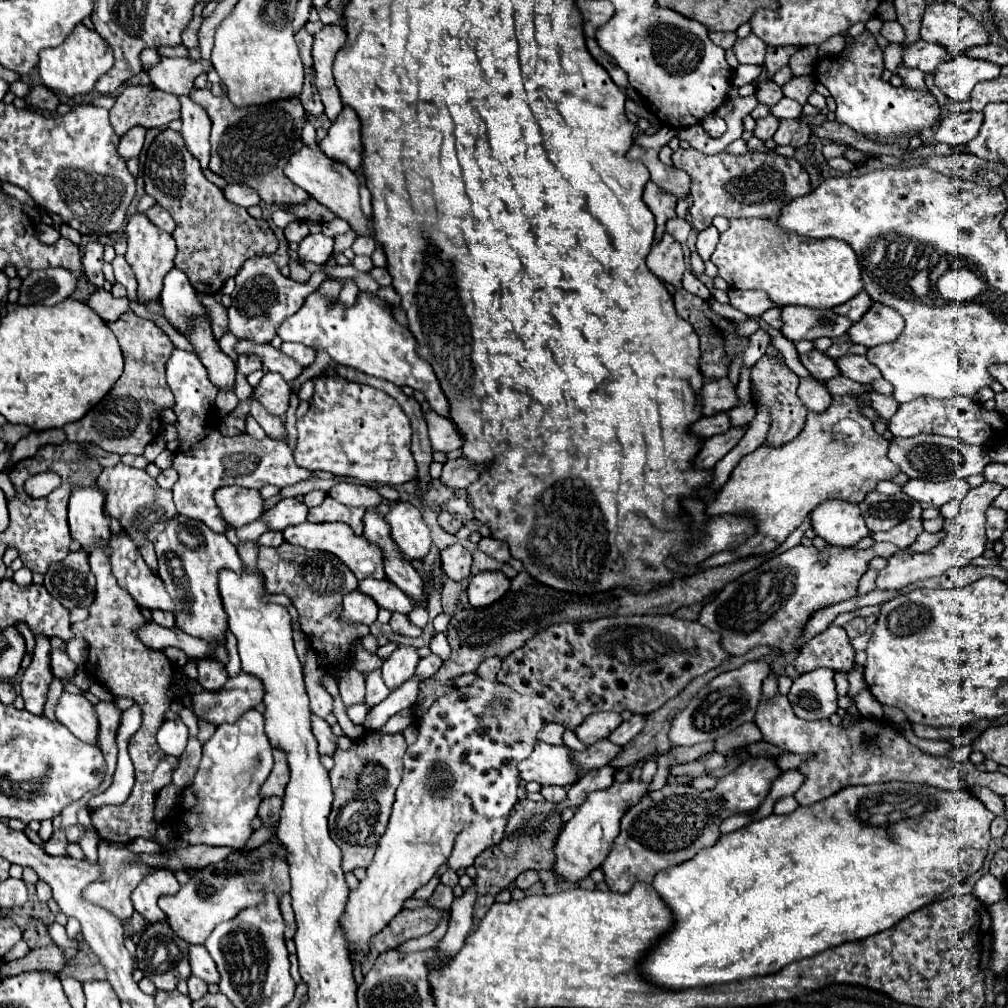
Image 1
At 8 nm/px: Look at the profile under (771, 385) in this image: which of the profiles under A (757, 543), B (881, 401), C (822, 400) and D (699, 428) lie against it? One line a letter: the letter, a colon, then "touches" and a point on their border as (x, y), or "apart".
A: touches (790, 439)
B: apart
C: touches (799, 398)
D: apart

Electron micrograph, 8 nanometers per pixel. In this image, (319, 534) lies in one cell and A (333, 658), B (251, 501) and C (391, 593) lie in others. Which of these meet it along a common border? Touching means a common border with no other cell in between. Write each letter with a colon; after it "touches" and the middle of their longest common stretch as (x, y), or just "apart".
A: touches (329, 553)
B: apart
C: touches (372, 576)

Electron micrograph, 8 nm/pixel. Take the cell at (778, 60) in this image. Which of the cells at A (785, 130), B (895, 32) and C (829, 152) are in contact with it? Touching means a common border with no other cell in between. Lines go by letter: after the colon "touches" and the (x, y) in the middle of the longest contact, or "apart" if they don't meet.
A: apart
B: apart
C: apart

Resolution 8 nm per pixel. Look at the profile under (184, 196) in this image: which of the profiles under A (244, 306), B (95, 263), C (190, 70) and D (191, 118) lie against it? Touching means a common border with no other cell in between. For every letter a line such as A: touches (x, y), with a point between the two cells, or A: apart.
A: touches (249, 258)
B: apart
C: apart
D: touches (190, 151)

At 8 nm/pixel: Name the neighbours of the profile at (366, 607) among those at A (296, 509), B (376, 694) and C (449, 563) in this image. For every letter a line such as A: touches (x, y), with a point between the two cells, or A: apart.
A: apart
B: apart
C: apart

